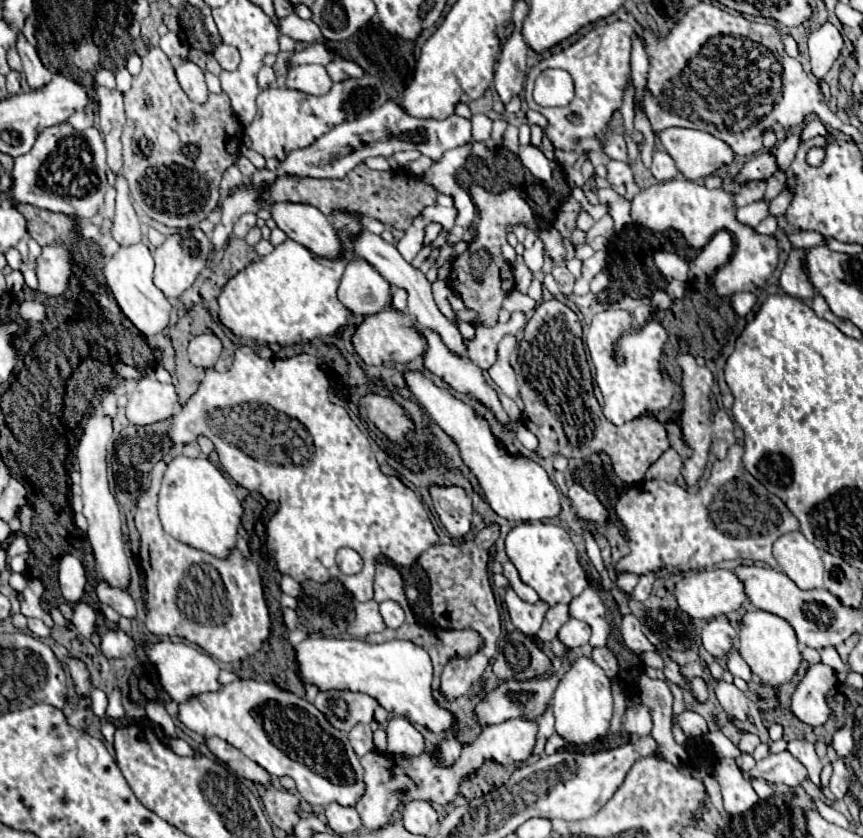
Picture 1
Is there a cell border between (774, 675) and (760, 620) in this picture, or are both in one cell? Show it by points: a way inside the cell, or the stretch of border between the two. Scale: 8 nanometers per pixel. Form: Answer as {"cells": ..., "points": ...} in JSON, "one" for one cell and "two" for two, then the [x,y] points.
{"cells":"one","points":[[777,673],[770,662]]}

